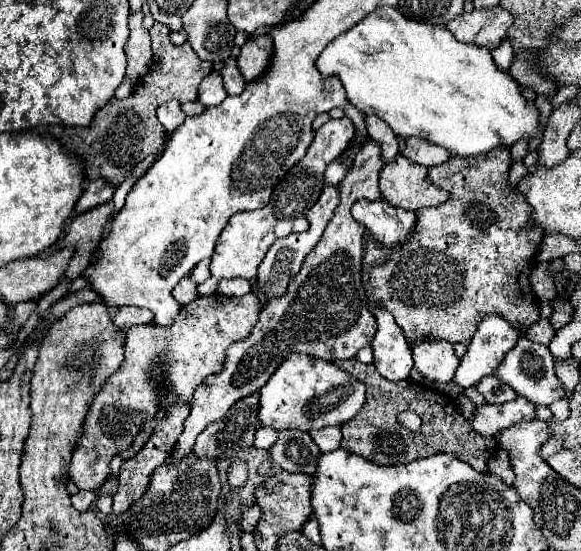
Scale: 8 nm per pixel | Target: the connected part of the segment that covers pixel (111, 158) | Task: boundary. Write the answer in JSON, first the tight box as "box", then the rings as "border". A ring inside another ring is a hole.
{"box":[32,22,212,186],"border":[[[154,22],[154,26],[150,28],[150,36],[152,36],[152,52],[154,52],[154,64],[150,72],[138,82],[138,86],[134,88],[134,92],[128,98],[124,100],[110,98],[94,114],[90,128],[80,128],[80,126],[32,128],[32,132],[54,134],[66,148],[74,150],[86,164],[88,180],[106,178],[110,184],[118,186],[128,174],[132,174],[132,168],[142,158],[156,152],[166,140],[166,130],[162,128],[162,124],[156,118],[158,106],[168,100],[194,102],[198,98],[200,82],[212,72],[212,64],[200,60],[188,42],[182,46],[174,46],[170,42],[168,26]],[[104,136],[106,136],[106,158],[104,158]]]}

